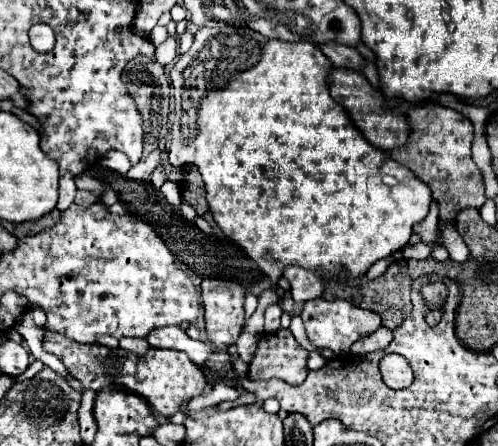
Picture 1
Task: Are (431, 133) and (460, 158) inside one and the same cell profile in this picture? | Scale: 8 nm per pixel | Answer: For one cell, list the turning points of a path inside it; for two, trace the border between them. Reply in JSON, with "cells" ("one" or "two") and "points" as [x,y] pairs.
{"cells":"one","points":[[447,149]]}

